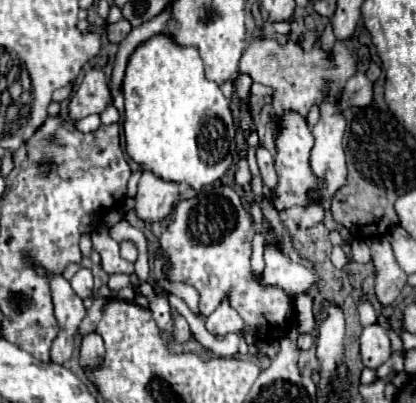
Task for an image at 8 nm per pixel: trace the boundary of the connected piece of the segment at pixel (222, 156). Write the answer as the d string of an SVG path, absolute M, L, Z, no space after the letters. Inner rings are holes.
M166 33L150 37L142 45L138 45L128 59L126 75L122 81L122 93L126 99L126 151L144 169L150 169L166 181L186 181L190 187L202 189L202 185L210 185L220 179L234 163L236 125L232 119L232 111L228 109L228 101L222 95L220 87L204 77L204 65L196 49L178 45L174 37Z

